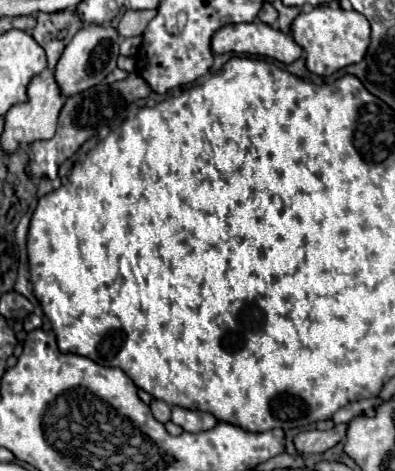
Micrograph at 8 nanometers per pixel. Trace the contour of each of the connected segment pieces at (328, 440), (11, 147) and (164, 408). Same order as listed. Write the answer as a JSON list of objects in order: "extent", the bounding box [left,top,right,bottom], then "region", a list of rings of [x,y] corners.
[{"extent":[294,425,348,453],"region":[[[336,425],[330,431],[304,431],[294,439],[294,445],[300,453],[326,453],[346,439],[346,429],[348,425]]]},{"extent":[2,71,64,153],"region":[[[44,71],[42,75],[36,75],[32,79],[32,83],[28,85],[28,103],[14,105],[6,113],[6,127],[4,127],[4,133],[2,133],[2,149],[6,153],[16,151],[18,141],[14,139],[14,131],[18,131],[24,137],[22,139],[24,143],[32,143],[32,141],[38,141],[38,139],[52,139],[62,105],[64,105],[64,95],[60,91],[60,85],[56,83],[52,71]]]},{"extent":[150,401,170,423],"region":[[[152,401],[150,403],[150,409],[152,409],[152,415],[160,421],[160,423],[168,423],[170,421],[170,405],[166,405],[164,401]]]}]

